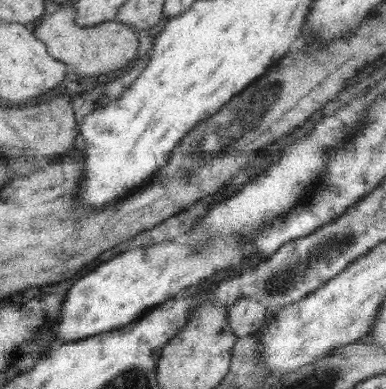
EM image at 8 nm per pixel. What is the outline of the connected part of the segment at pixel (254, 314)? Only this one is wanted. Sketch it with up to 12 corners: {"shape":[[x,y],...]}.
{"shape":[[241,297],[227,319],[241,338],[258,331],[270,309]]}

